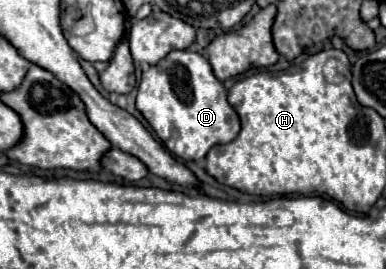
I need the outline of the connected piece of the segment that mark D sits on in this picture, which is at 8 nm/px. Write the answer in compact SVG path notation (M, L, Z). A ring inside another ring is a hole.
M171 50L161 62L143 72L135 106L167 150L183 160L197 162L215 144L227 144L239 134L239 116L227 102L227 90L199 52ZM171 130L179 132L177 140L171 138Z

